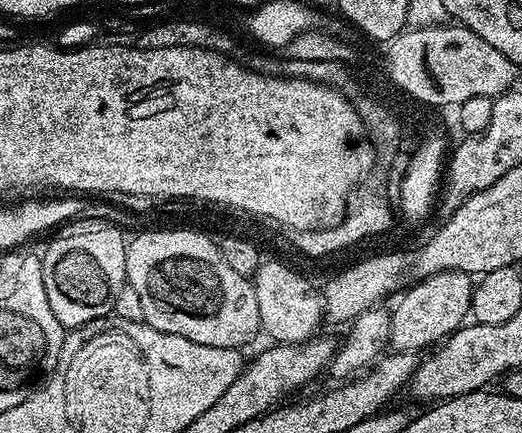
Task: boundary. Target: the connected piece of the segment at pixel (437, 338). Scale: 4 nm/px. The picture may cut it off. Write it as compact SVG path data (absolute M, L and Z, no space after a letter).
M435 273L424 281L409 284L395 298L396 306L391 306L388 345L398 353L416 353L421 351L420 349L428 351L439 346L450 334L455 333L461 325L469 320L473 288L473 278L466 273Z

